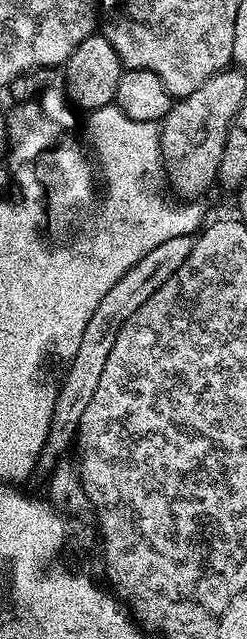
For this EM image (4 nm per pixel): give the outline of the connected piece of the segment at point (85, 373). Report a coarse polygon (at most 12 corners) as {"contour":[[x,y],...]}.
{"contour":[[193,250],[147,251],[95,307],[60,380],[38,470],[71,449],[120,328]]}

